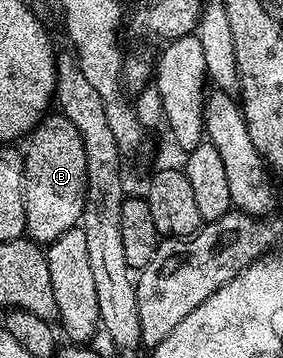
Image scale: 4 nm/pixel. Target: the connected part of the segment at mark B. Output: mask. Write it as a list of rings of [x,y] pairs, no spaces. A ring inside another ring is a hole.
[[[62,114],[51,115],[44,115],[43,119],[35,125],[26,141],[28,144],[23,157],[23,173],[27,179],[27,189],[25,190],[26,235],[40,246],[52,244],[57,237],[65,234],[65,230],[76,227],[80,223],[86,202],[85,143],[69,118]]]

